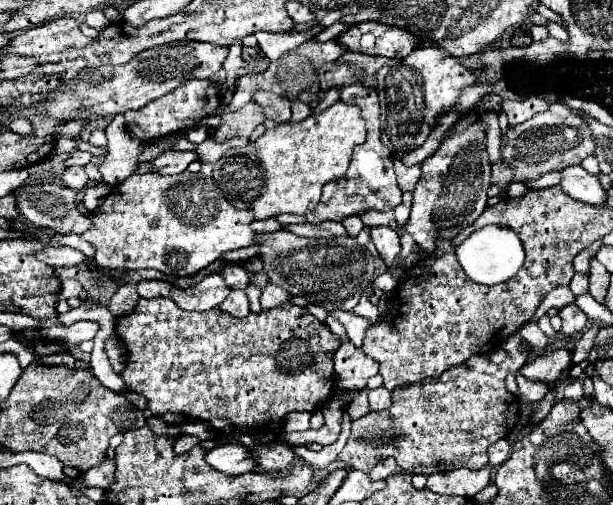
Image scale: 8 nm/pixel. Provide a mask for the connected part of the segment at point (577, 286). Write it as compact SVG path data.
M575 273L569 287L575 297L587 293L589 291L589 276L587 274Z

